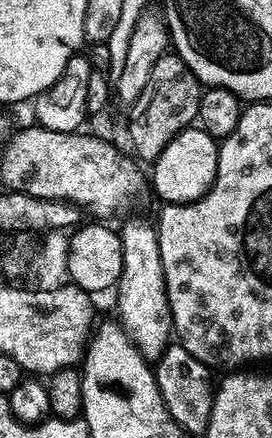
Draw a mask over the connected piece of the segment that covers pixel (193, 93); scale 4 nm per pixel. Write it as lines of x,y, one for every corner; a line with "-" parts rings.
167,53
158,60
150,72
146,87
141,95
131,103
126,118
129,123
131,140
134,141
134,155
137,160
155,161
162,149
180,131
187,131
197,122
200,113
202,84
196,74
180,60
179,55

